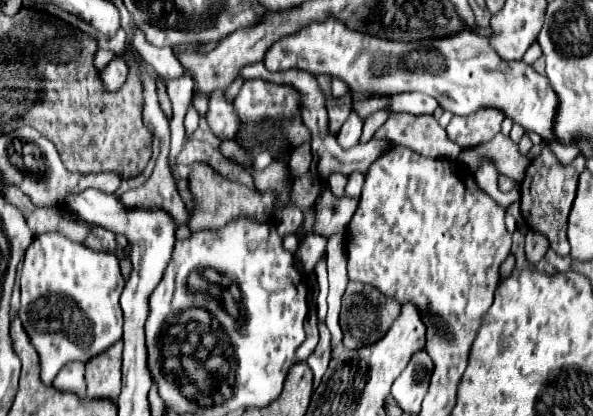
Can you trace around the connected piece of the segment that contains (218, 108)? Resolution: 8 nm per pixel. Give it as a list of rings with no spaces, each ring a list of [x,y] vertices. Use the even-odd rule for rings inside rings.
[[[215,90],[211,94],[205,120],[211,132],[217,134],[221,140],[233,140],[233,134],[237,134],[237,116],[233,114],[231,102],[225,100],[223,90]]]

